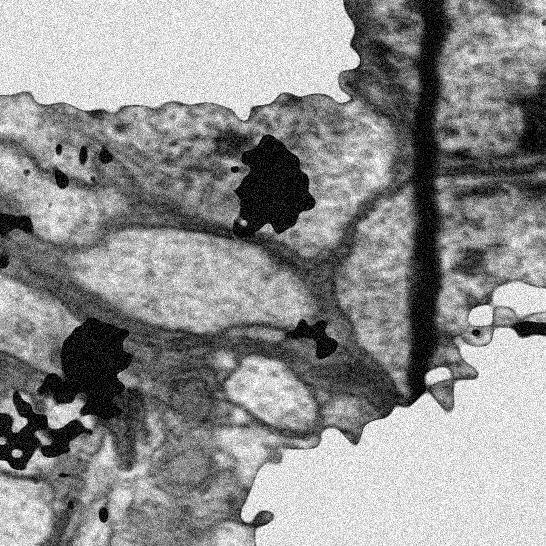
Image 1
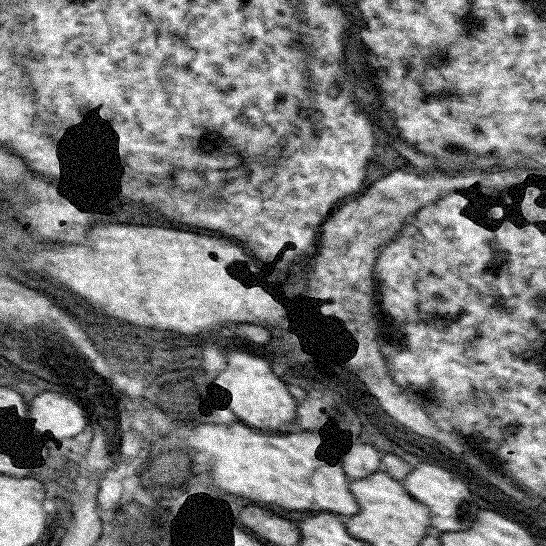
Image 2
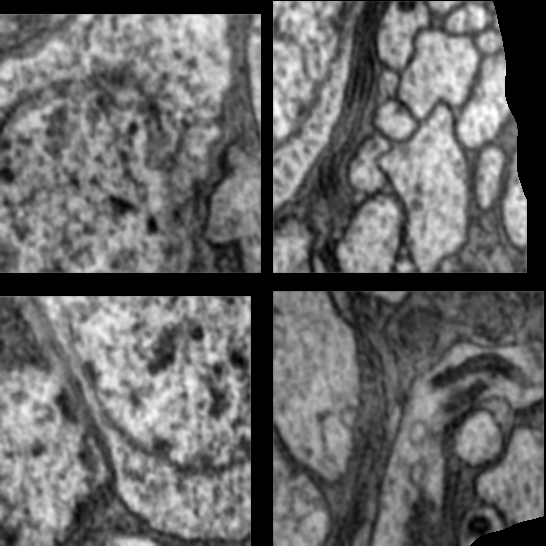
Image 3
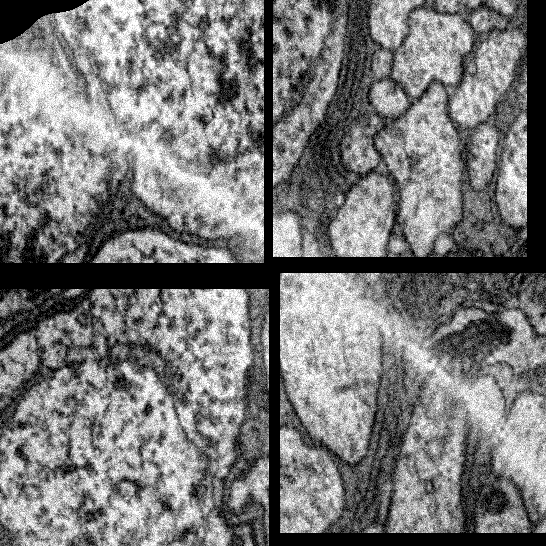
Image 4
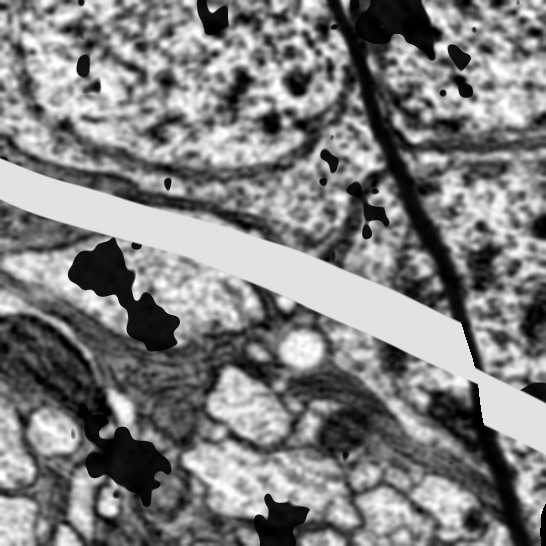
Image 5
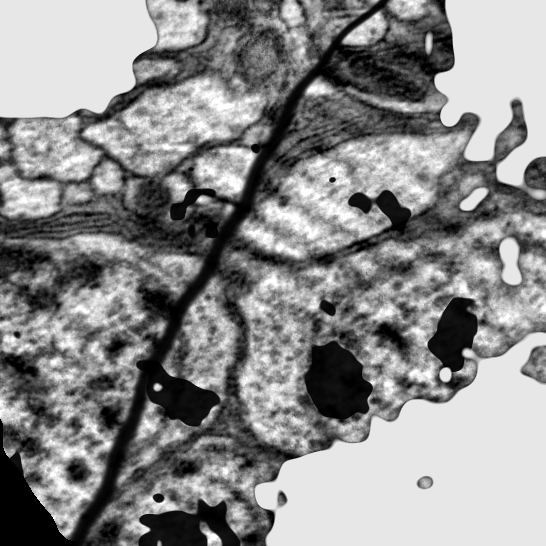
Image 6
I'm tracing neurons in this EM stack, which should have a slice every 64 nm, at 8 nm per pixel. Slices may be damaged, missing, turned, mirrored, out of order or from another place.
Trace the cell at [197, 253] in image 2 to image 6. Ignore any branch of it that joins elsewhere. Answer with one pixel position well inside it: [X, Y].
[361, 186]

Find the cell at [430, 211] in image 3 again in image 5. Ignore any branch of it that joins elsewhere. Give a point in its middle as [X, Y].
[293, 487]

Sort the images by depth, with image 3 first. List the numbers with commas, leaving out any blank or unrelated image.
3, 4, 1, 2, 6, 5

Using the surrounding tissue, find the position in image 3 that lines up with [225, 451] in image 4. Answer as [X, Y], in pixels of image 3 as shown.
[210, 171]

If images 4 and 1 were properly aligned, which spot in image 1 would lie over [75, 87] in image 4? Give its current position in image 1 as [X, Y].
[471, 168]

